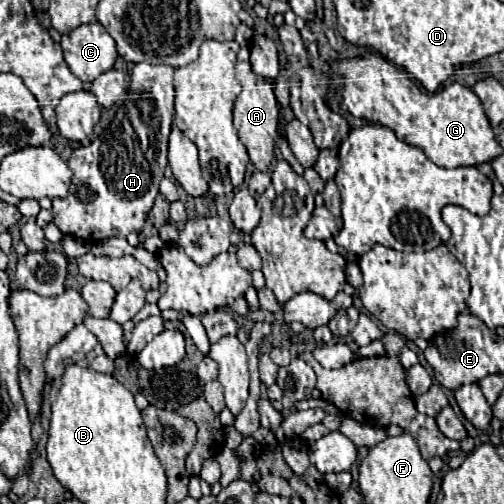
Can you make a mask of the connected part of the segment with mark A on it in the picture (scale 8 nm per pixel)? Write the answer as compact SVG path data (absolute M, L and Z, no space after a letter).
M248 61L236 63L236 79L242 85L242 93L238 95L238 99L234 103L234 129L238 131L240 141L246 145L250 161L254 163L254 167L260 171L268 171L270 161L274 157L274 137L278 135L280 105L274 97L272 83L260 75L256 75L250 69Z

